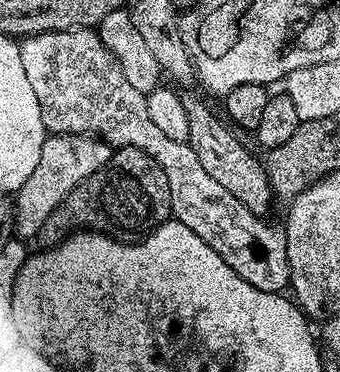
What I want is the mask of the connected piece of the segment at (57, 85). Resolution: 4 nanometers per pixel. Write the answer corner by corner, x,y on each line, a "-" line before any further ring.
94,28
66,29
65,31
53,31
42,33
32,37
22,38
19,50
21,51
21,64
25,67
25,75
29,78
29,84
33,87
33,95
37,95
37,103
41,107
41,119
44,130
48,134
53,133
90,133
92,137
102,137
112,147
137,147
155,158
155,162
165,171
165,179
169,179
169,191
171,192
171,211
174,220
185,223
189,231
201,235
233,271
245,283
253,283
261,291
270,293
283,293
291,283
291,268
287,258
287,235
282,228
274,229
263,222
264,218
258,213
250,213
247,208
205,167
201,167
201,159
191,150
186,141
168,139
160,128
153,123
147,110
147,94
137,91
133,83
125,77
125,71
121,71
119,62
109,49
103,45
98,32

